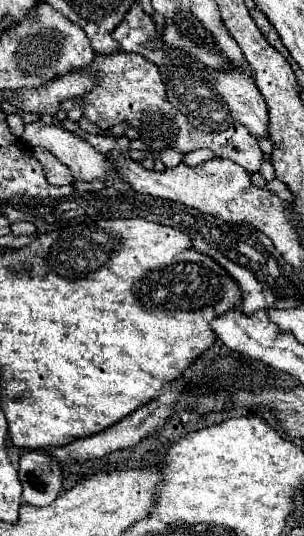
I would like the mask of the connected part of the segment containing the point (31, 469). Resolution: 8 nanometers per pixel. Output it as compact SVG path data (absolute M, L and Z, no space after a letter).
M24 451L20 457L18 475L24 487L22 501L36 507L52 503L62 489L62 469L46 451Z

